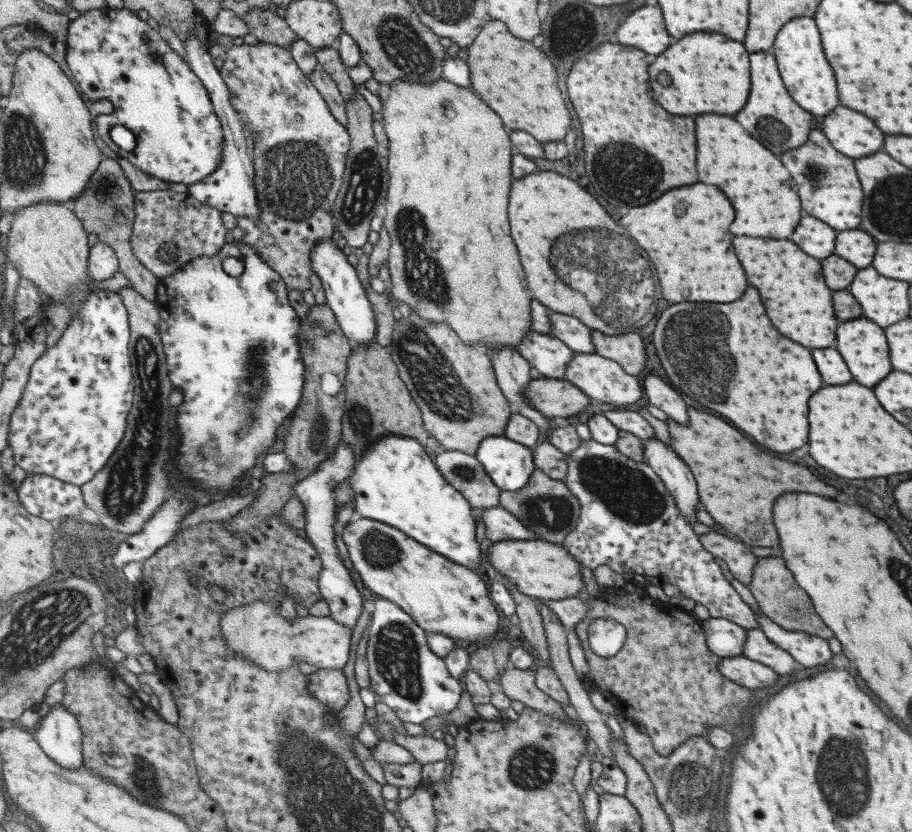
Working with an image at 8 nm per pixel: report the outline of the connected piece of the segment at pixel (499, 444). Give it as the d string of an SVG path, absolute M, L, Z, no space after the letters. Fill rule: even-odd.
M503 434L486 436L475 455L500 490L525 487L534 472L533 450Z

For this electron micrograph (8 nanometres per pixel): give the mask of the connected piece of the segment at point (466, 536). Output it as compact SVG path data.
M398 434L383 435L367 447L367 452L356 464L350 481L354 490L353 508L363 517L401 529L411 538L454 560L457 564L479 570L483 552L481 552L481 544L477 542L475 532L477 532L478 521L473 518L470 501L443 476L438 469L438 464L431 460L431 455L415 437Z

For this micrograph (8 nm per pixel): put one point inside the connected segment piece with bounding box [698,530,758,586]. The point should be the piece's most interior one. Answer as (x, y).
(737, 556)

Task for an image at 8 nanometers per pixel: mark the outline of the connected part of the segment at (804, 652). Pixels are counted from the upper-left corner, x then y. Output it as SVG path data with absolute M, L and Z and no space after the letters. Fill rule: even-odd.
M754 613L757 625L769 642L787 652L793 661L805 668L825 665L832 658L825 639L810 636L803 632L789 632L779 628L763 613Z

